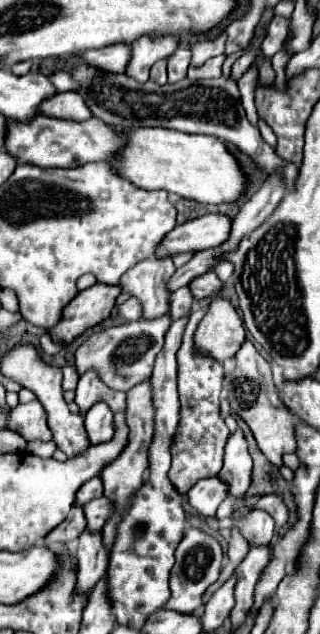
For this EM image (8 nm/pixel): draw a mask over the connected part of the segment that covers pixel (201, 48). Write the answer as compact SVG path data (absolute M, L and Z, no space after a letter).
M220 35L214 41L212 39L202 39L202 41L194 43L194 47L192 47L192 63L190 65L192 67L200 67L208 59L212 59L216 55L222 55L224 53L224 45L226 45L226 35Z

